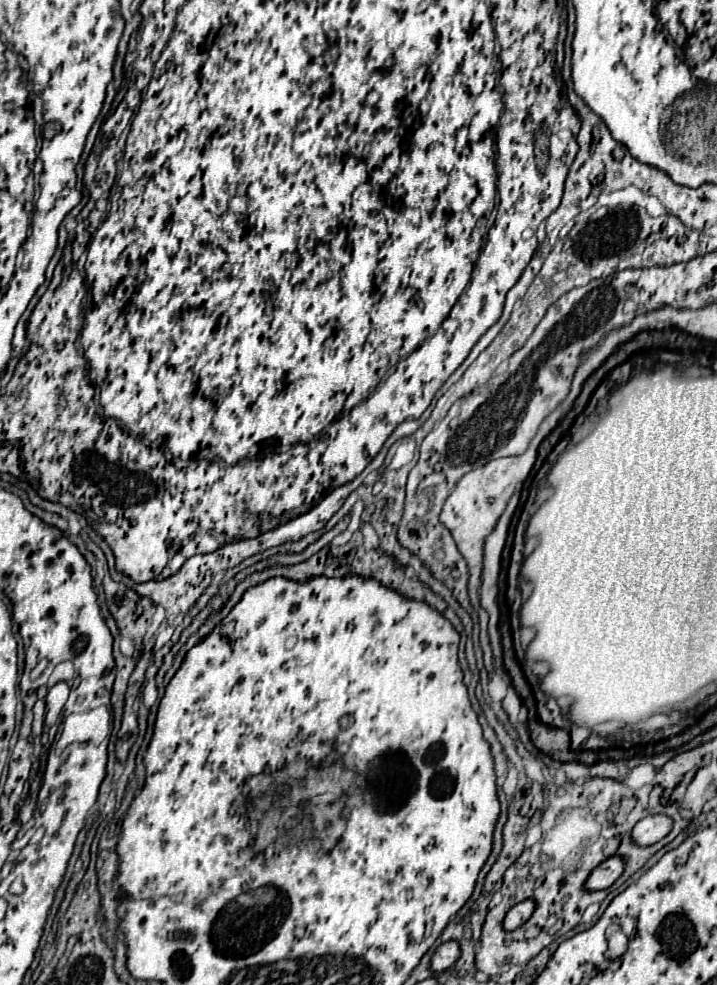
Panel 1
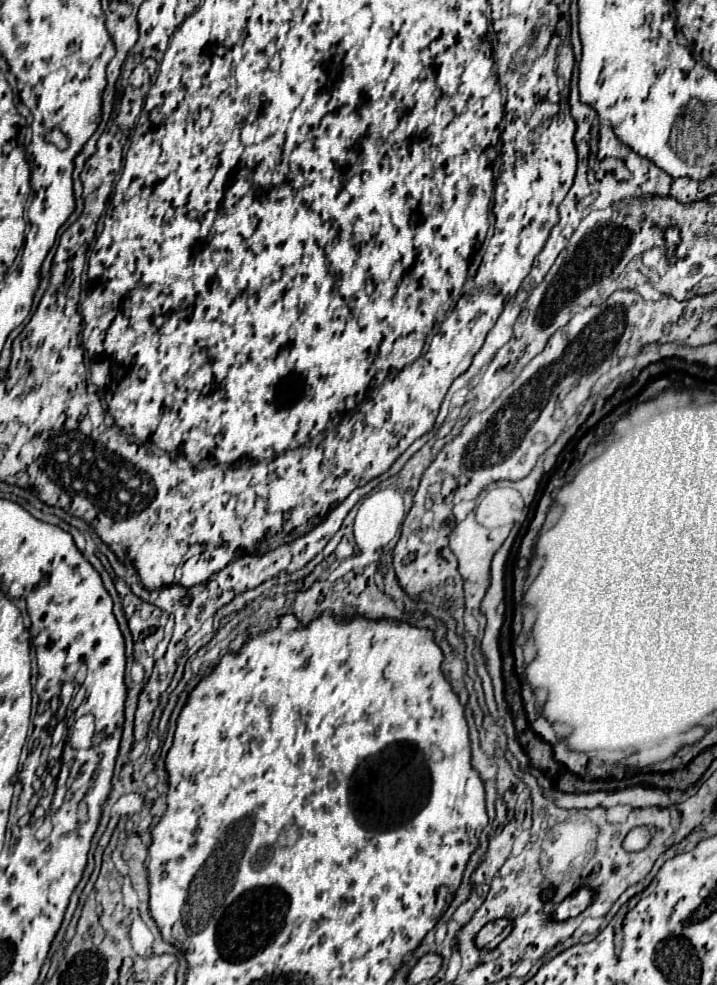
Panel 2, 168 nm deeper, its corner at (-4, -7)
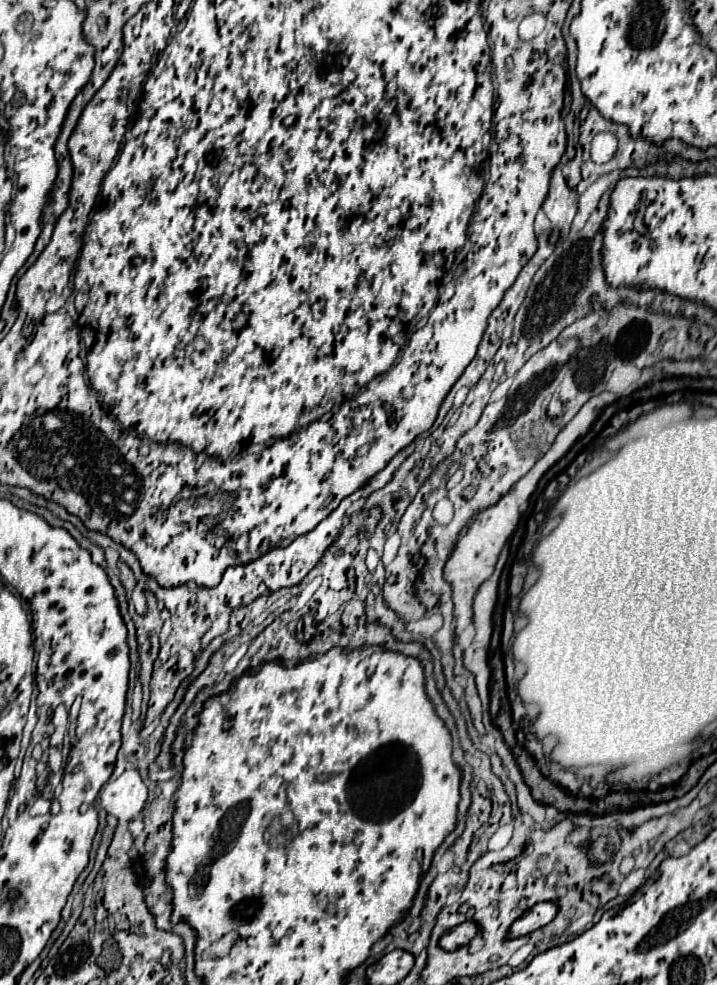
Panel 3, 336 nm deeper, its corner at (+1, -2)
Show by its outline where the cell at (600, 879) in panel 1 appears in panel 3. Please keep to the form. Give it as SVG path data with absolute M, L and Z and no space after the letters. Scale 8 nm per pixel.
M537 903L535 907L531 907L529 911L525 911L513 925L509 931L509 937L521 937L527 935L547 923L551 923L551 919L555 919L557 915L557 907L555 903Z

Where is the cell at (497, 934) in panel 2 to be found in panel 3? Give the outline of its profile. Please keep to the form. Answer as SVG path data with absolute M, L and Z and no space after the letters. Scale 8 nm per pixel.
M465 921L465 923L449 929L449 931L441 937L439 945L441 945L445 951L455 951L455 949L459 949L459 947L463 947L463 945L469 945L477 933L479 933L477 923L467 923L467 921Z

